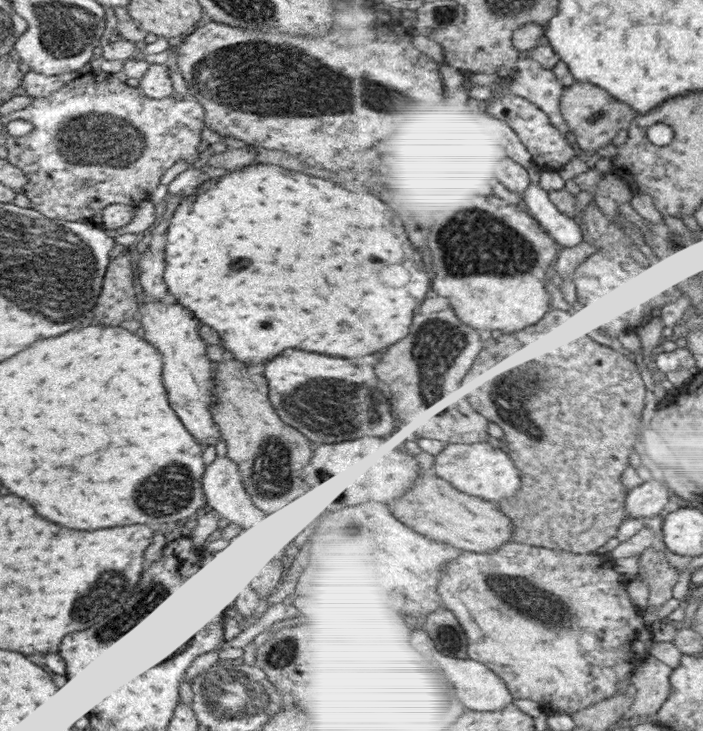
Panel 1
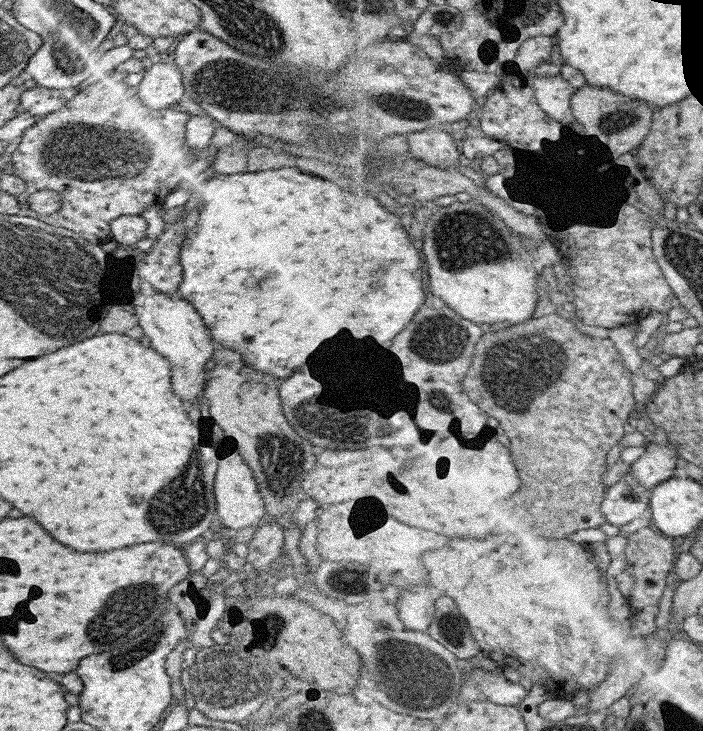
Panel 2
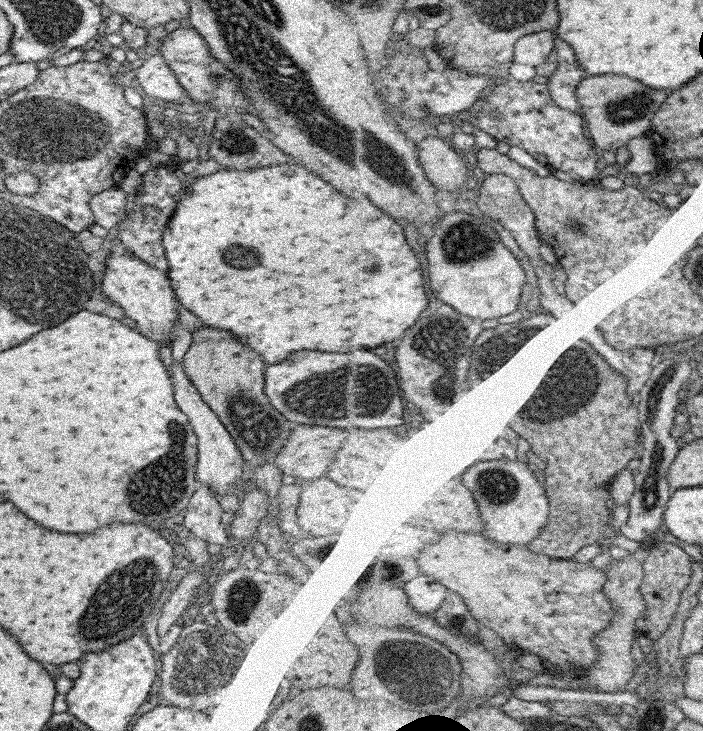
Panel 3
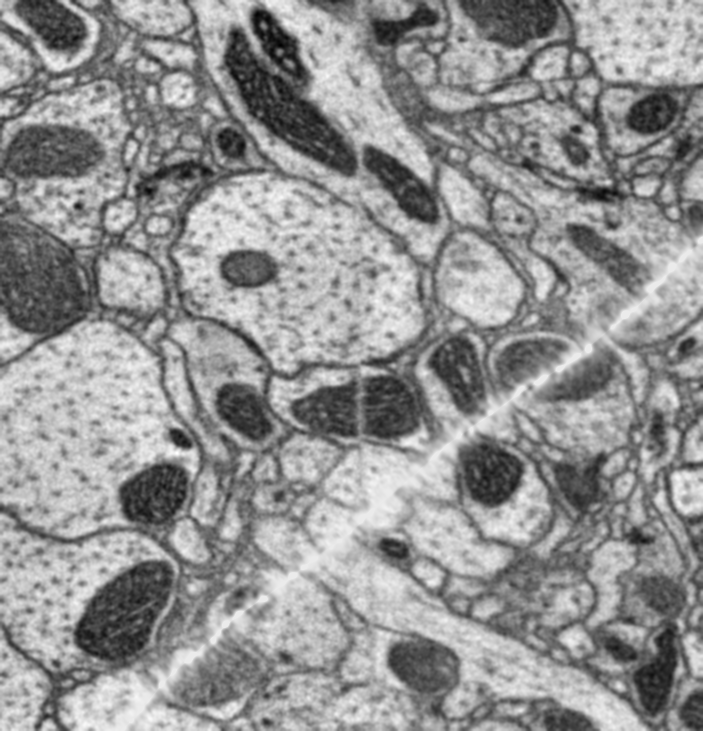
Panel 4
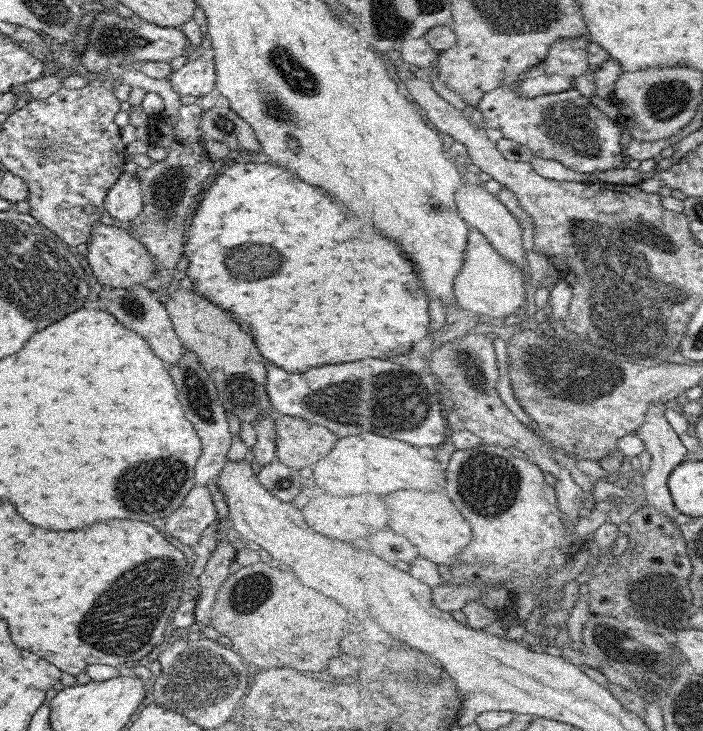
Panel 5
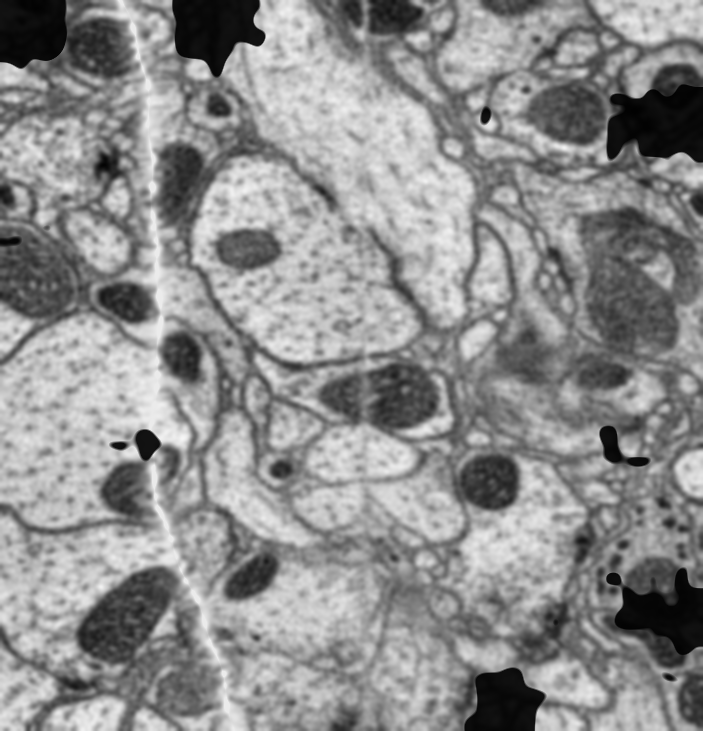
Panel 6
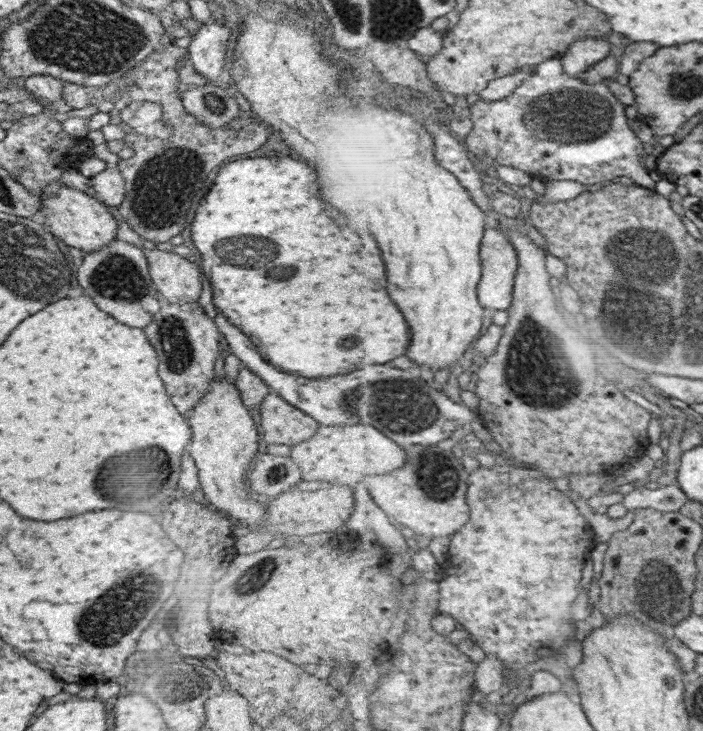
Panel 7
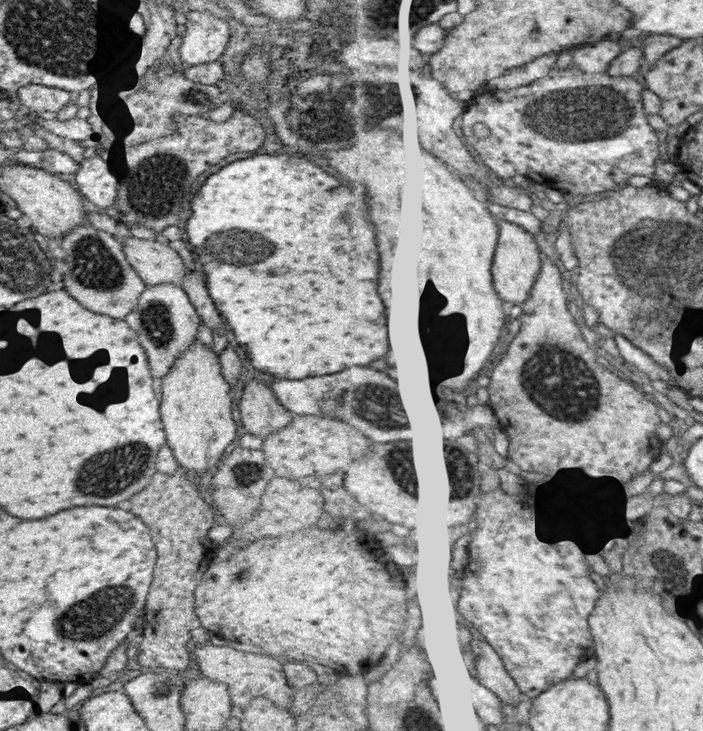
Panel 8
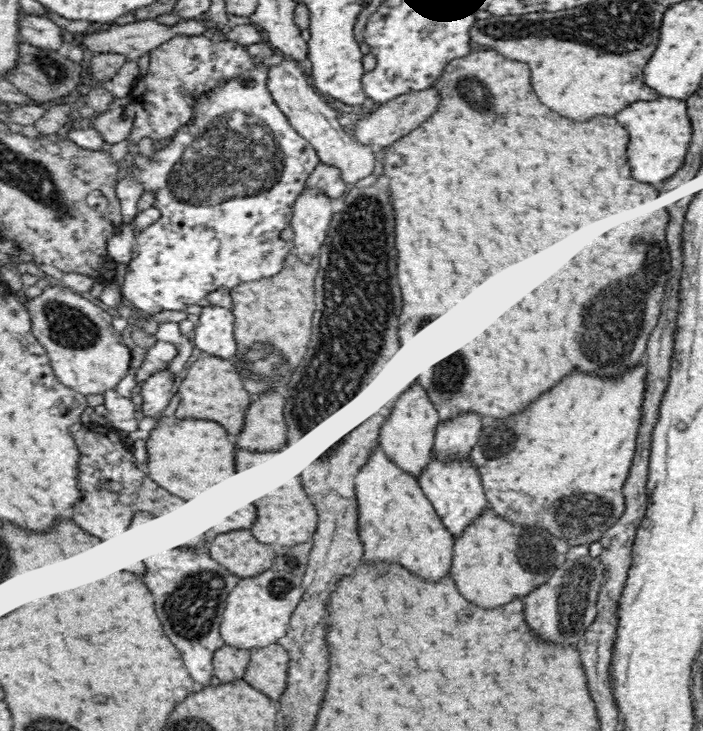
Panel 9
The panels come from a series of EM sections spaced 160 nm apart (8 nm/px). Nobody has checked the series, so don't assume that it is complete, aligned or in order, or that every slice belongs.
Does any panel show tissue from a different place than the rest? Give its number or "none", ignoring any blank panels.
9

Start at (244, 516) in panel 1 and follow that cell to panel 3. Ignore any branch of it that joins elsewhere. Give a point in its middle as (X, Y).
(219, 464)

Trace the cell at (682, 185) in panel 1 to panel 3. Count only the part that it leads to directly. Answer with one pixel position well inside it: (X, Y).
(693, 123)

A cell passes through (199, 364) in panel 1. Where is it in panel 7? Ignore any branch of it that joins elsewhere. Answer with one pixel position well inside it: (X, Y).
(71, 215)

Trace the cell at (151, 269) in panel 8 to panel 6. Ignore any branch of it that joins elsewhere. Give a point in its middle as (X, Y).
(184, 291)

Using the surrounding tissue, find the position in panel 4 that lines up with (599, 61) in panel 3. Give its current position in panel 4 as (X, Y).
(607, 77)

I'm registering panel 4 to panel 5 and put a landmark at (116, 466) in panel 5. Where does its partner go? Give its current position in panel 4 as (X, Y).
(111, 470)

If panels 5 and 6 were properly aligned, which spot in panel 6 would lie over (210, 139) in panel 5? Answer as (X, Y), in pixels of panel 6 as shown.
(209, 132)

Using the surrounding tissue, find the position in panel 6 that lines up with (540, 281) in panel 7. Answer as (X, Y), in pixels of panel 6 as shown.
(539, 274)

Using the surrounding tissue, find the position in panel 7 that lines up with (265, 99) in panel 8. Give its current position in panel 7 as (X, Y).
(275, 99)

